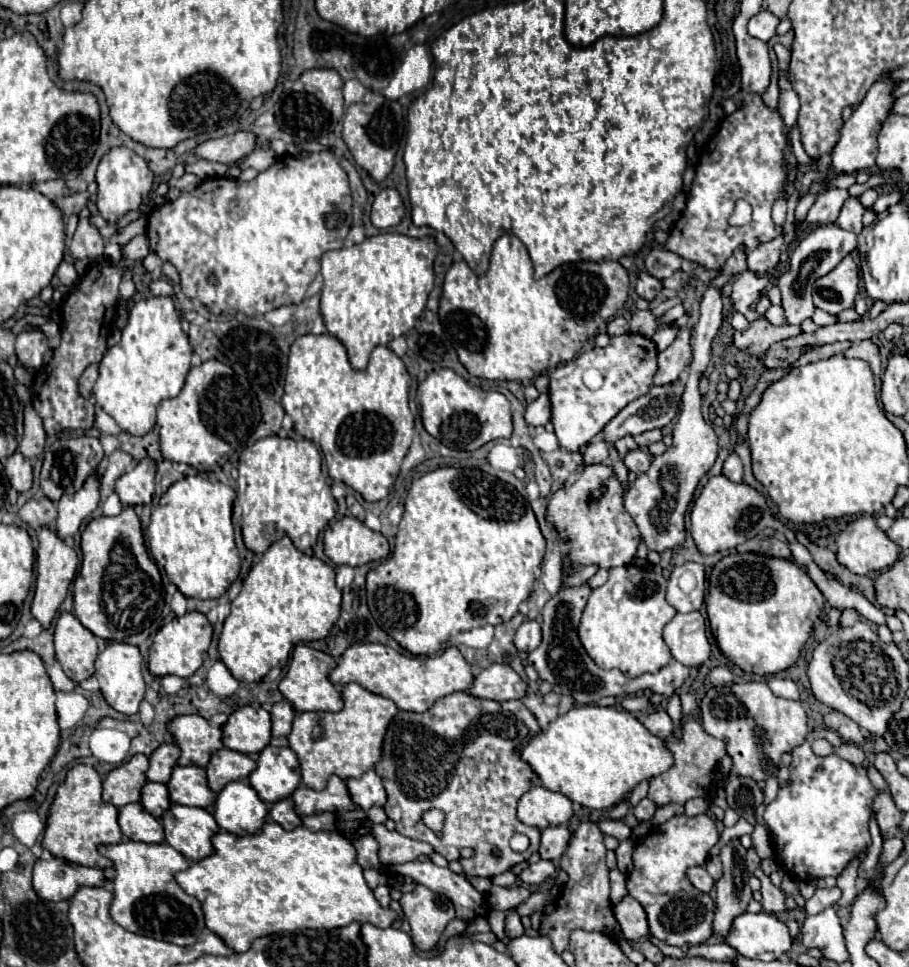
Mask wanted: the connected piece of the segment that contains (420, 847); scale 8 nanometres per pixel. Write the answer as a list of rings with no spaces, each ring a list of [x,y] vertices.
[[[370,824],[368,834],[372,834],[378,840],[378,844],[380,844],[378,858],[380,858],[380,864],[384,864],[384,866],[412,862],[418,856],[428,856],[434,852],[430,844],[406,838],[396,830],[390,832],[384,824]]]

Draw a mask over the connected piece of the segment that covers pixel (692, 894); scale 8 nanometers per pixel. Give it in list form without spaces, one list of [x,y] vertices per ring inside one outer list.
[[[682,814],[660,824],[656,832],[648,834],[634,848],[634,872],[628,876],[628,892],[644,906],[650,934],[670,946],[680,948],[684,944],[702,944],[712,936],[714,902],[710,894],[696,890],[684,878],[684,870],[696,864],[704,864],[710,848],[718,842],[718,838],[720,836],[712,816],[700,814],[686,818]]]

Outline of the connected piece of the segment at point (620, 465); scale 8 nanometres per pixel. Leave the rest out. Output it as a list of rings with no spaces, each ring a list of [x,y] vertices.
[[[610,448],[610,458],[612,458],[612,464],[614,464],[614,468],[616,468],[616,476],[618,476],[622,488],[624,488],[624,492],[626,492],[626,490],[628,490],[628,480],[626,480],[628,468],[624,466],[624,462],[620,462],[620,458],[618,458],[618,454],[616,454],[614,448]]]

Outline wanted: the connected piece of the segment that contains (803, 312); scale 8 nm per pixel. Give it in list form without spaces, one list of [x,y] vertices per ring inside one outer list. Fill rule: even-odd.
[[[822,224],[814,228],[806,238],[800,240],[794,254],[790,256],[790,268],[778,278],[778,288],[782,292],[782,308],[786,314],[788,324],[802,324],[806,318],[812,316],[812,286],[818,278],[828,274],[838,266],[838,262],[848,256],[856,248],[856,234],[842,230],[836,224]]]

